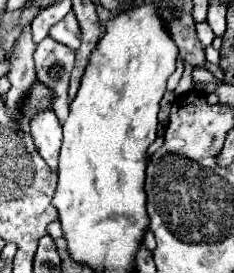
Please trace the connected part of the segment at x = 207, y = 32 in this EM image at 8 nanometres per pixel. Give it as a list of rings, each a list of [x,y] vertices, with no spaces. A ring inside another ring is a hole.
[[[198,22],[198,24],[196,24],[196,32],[198,32],[198,40],[202,42],[202,46],[210,46],[210,44],[212,44],[214,32],[212,32],[212,28],[208,26],[208,22]]]

